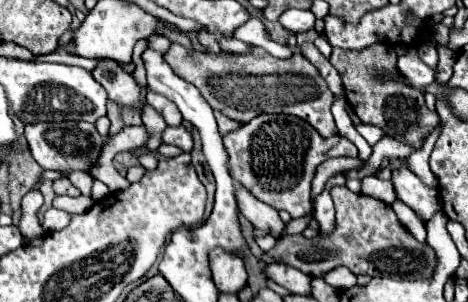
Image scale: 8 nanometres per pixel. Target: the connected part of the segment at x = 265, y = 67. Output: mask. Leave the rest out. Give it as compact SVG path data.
M174 43L164 59L178 77L192 83L200 91L214 111L224 113L240 125L262 113L284 113L304 119L322 137L338 135L330 111L336 97L328 89L320 71L298 51L290 59L276 59L262 47L254 45L250 45L248 53L188 53L188 49Z

